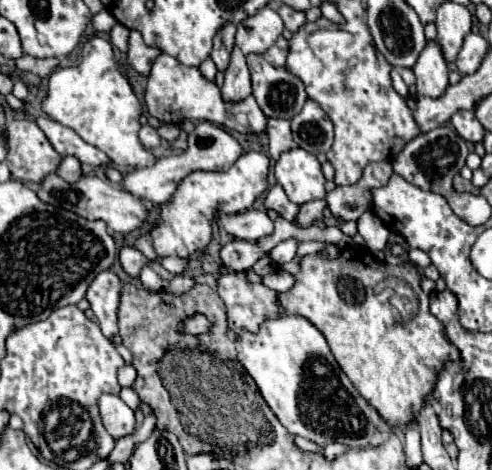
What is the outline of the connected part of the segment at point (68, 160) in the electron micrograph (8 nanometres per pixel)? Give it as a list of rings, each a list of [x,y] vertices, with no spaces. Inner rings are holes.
[[[64,156],[60,166],[58,166],[58,176],[64,178],[66,182],[74,184],[80,176],[82,176],[82,170],[80,170],[80,162],[74,158],[74,156]]]

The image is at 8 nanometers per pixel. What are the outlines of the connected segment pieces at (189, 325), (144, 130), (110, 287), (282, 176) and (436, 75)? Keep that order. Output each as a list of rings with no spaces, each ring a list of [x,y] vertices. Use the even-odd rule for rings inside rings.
[[[196,314],[194,318],[188,318],[184,322],[184,332],[190,332],[190,334],[200,334],[200,332],[206,332],[208,328],[210,328],[210,322],[202,314]]]
[[[144,124],[144,126],[140,128],[140,142],[142,142],[148,150],[160,146],[160,136],[158,136],[156,128],[152,128],[150,124]]]
[[[104,270],[92,280],[86,292],[86,300],[90,302],[90,308],[98,318],[100,330],[108,340],[112,340],[118,334],[116,310],[120,302],[120,288],[122,286],[118,276],[110,270]]]
[[[292,148],[282,152],[274,166],[278,184],[286,190],[288,198],[296,204],[306,204],[326,196],[326,178],[316,154],[304,148]]]
[[[428,40],[420,58],[414,64],[416,88],[422,96],[440,96],[448,86],[448,62],[436,40]]]

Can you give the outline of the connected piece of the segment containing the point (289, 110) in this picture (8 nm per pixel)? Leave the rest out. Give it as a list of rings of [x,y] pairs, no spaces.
[[[248,54],[246,60],[252,74],[252,94],[262,112],[286,120],[296,116],[308,98],[302,80],[290,74],[286,66],[274,68],[260,54]]]

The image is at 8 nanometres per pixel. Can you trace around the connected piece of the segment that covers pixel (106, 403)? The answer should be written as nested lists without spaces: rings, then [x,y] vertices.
[[[102,394],[98,398],[98,406],[100,406],[102,424],[114,436],[114,440],[134,432],[134,410],[128,408],[120,400],[120,396],[116,396],[116,394]]]

